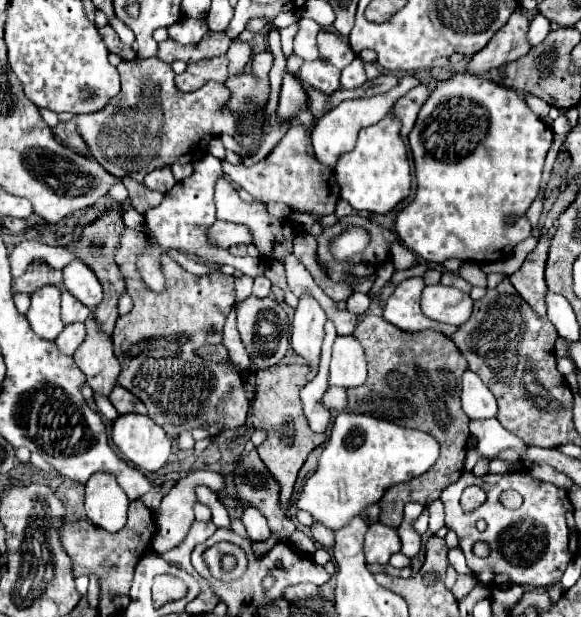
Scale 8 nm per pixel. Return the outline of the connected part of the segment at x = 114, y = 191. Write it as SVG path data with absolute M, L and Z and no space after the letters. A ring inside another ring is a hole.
M121 179L111 187L109 195L114 203L123 203L126 200L128 191Z

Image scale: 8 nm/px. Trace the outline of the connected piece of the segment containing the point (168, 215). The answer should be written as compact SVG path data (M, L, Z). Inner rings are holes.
M203 155L197 165L193 165L195 171L193 175L189 175L187 179L179 181L169 193L165 193L165 199L159 207L153 207L149 209L149 213L145 213L145 221L147 221L147 227L151 231L151 235L159 241L157 245L151 245L151 251L141 255L141 259L137 261L139 265L139 271L141 271L141 277L145 279L145 285L151 289L151 291L163 291L165 289L165 279L161 275L161 267L157 263L157 257L161 255L163 249L179 249L179 251L187 251L195 257L199 257L201 261L207 261L207 263L213 263L213 265L231 265L233 269L249 275L249 277L257 277L263 273L265 265L261 263L261 259L257 257L235 257L231 255L229 251L225 249L217 249L213 245L207 243L207 237L205 237L205 231L215 223L215 205L213 205L213 187L217 183L219 177L223 177L223 167L221 167L221 159L213 157L213 155Z

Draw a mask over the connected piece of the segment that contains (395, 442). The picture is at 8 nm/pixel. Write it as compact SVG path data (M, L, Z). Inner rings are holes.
M339 413L331 429L331 439L319 457L319 467L307 479L297 499L297 509L309 511L313 523L337 531L349 519L357 517L363 507L377 503L389 487L425 473L437 461L437 455L437 441L423 431L369 415Z

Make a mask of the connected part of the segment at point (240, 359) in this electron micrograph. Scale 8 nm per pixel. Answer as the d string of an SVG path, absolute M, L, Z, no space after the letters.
M233 307L231 315L229 315L229 317L227 317L227 321L225 321L223 345L227 347L227 351L229 351L231 359L233 359L239 367L247 369L247 367L251 365L251 359L249 359L249 355L247 355L247 351L245 351L245 347L243 347L241 339L239 339L239 331L237 331L237 323L235 323L235 319L237 319L236 310L235 307Z

